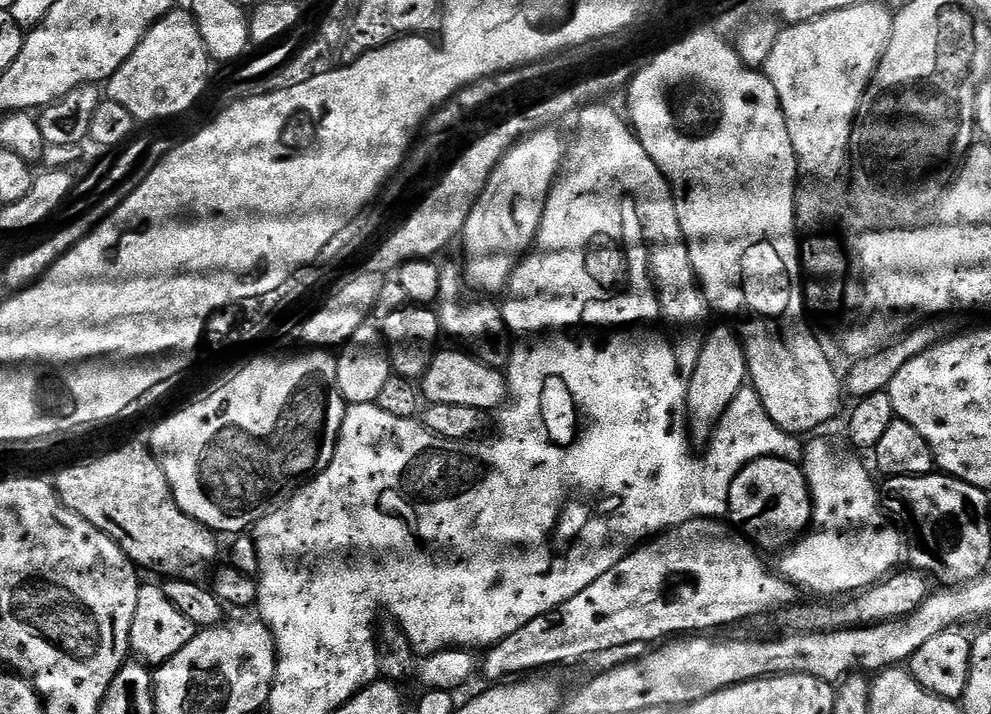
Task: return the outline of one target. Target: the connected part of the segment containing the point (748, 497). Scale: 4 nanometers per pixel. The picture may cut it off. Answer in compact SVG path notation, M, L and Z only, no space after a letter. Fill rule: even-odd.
M763 456L747 464L730 486L727 519L761 549L791 545L812 523L809 477L799 463L779 456Z

